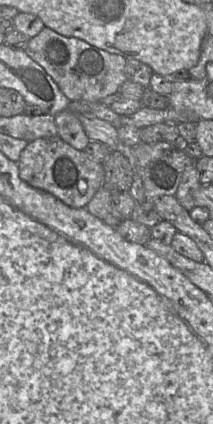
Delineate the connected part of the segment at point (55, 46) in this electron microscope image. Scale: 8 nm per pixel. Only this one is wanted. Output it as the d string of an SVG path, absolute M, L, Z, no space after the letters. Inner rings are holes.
M46 26L29 40L25 51L43 67L70 101L99 102L119 91L127 80L127 59L124 56L95 47L79 38L63 36Z

